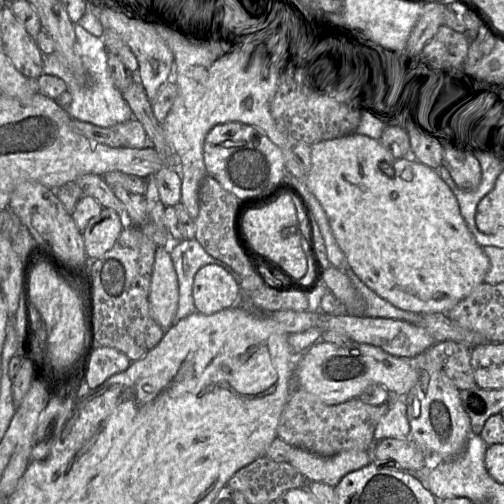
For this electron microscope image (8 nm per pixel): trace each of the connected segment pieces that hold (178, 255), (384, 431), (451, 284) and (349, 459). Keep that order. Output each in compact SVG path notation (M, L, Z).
M184 239L172 242L169 252L177 274L179 286L178 308L174 323L196 312L192 295L194 276L197 271L209 264L216 264L229 272L236 282L241 284L241 277L226 263L211 257L196 240Z
M391 394L391 398L384 404L389 404L389 409L377 423L374 431L375 442L386 438L410 439L410 425L403 397Z
M356 132L339 138L320 141L311 145L311 169L306 175L305 187L323 207L333 236L344 253L351 270L367 287L396 308L418 314L447 313L460 300L467 297L475 286L484 282L485 275L490 267L489 258L468 229L460 213L455 195L439 176L437 170L420 163L412 156L396 158L379 140Z
M292 447L288 457L288 462L306 480L325 483L333 488L346 474L366 466L371 461L371 450L349 450L323 457L298 447Z

